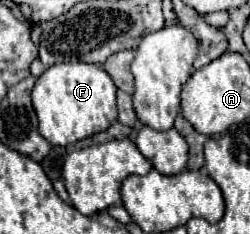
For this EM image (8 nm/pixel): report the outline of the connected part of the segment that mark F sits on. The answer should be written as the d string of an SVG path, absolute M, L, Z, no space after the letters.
M59 63L49 67L33 87L33 107L39 119L39 133L51 145L71 145L79 139L107 131L117 121L117 87L101 65Z

